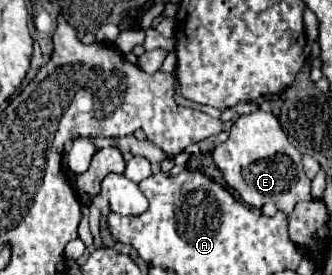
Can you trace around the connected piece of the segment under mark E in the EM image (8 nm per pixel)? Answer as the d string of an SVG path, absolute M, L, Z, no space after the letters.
M262 109L240 115L232 129L228 141L214 149L214 163L224 173L226 183L238 191L244 203L252 207L262 207L264 203L274 203L286 215L294 209L298 201L310 201L310 179L304 173L298 149L288 141L278 119Z

